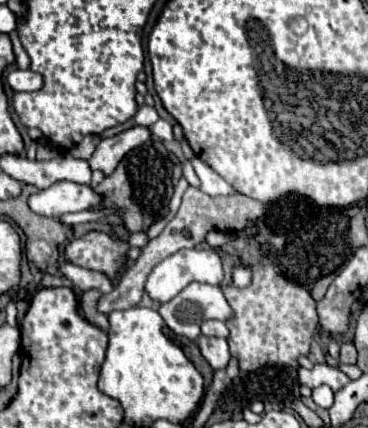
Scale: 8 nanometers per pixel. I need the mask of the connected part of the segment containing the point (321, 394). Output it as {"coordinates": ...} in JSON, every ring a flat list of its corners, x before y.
{"coordinates":[[318,386,318,388,314,388,312,390,312,400,320,406,320,408,330,408,332,406,332,402,334,402,334,398,332,398,334,394,332,394,332,390,328,388,328,386]]}

